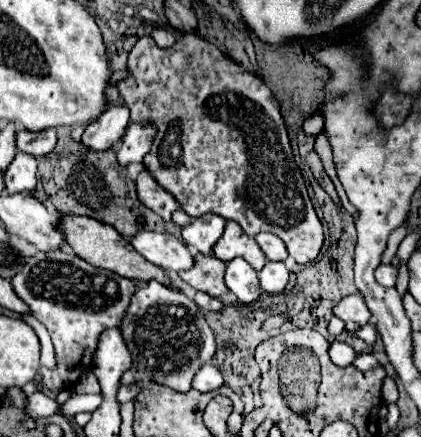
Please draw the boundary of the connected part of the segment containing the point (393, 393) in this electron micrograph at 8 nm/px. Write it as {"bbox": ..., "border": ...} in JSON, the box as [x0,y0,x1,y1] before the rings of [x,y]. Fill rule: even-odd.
{"bbox":[381,376,399,403],"border":[[[386,376],[381,389],[381,395],[384,403],[396,403],[399,398],[399,392],[396,382],[389,376]]]}

